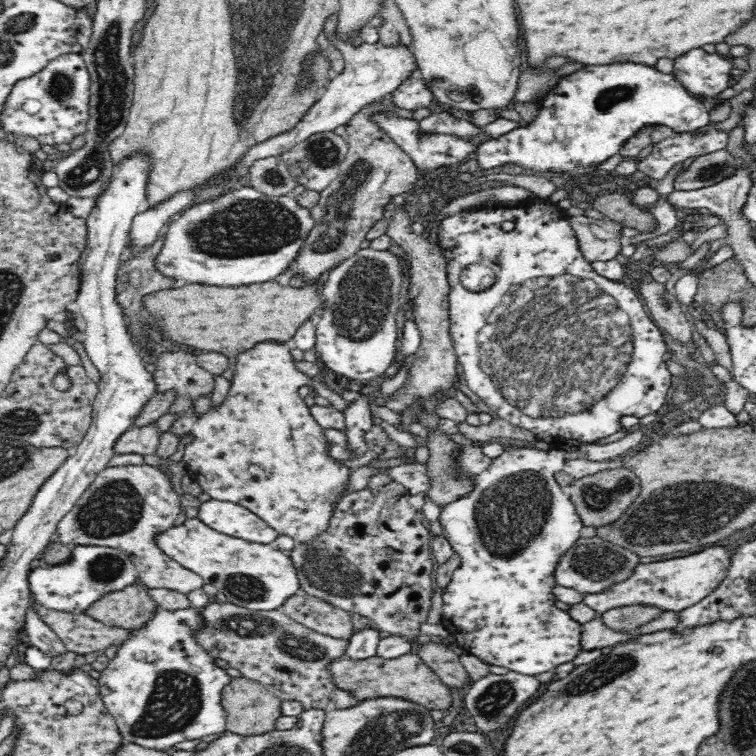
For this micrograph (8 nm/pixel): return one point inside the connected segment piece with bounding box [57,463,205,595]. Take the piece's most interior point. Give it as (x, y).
(124, 507)

